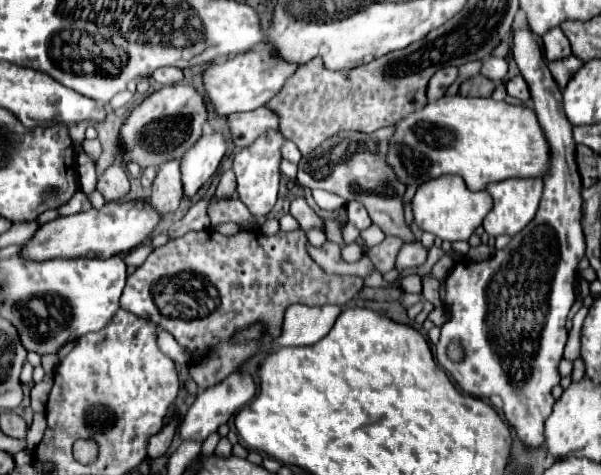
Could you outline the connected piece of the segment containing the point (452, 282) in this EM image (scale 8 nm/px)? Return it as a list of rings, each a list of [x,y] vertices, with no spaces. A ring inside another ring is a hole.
[[[519,25],[513,31],[513,59],[529,85],[533,109],[549,143],[549,169],[543,179],[543,197],[537,215],[533,221],[511,237],[509,245],[495,251],[491,259],[471,261],[463,259],[455,263],[451,275],[445,281],[445,309],[449,313],[449,321],[441,327],[441,339],[435,345],[439,365],[455,379],[459,389],[467,395],[475,395],[475,391],[497,393],[503,399],[503,413],[509,425],[513,427],[517,439],[525,449],[539,449],[545,441],[543,423],[551,415],[555,399],[551,389],[559,383],[559,361],[563,359],[563,347],[567,341],[565,321],[575,303],[573,281],[577,275],[577,263],[585,255],[585,239],[581,229],[581,177],[575,165],[575,141],[571,135],[571,123],[563,115],[561,91],[551,77],[547,63],[543,61],[541,47],[527,25]],[[451,337],[459,337],[465,347],[465,359],[461,363],[451,363],[445,355],[447,343]]]

